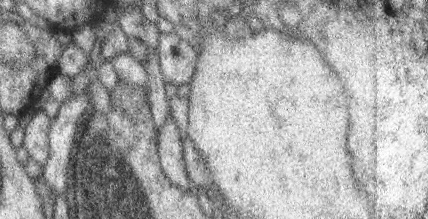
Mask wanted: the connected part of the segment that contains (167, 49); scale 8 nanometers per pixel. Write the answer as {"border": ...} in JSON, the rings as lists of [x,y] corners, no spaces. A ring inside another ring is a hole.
{"border":[[[158,31],[155,48],[158,55],[158,68],[162,73],[163,79],[175,86],[183,83],[187,84],[193,75],[197,59],[196,49],[192,41],[174,31],[171,31],[169,34]]]}

